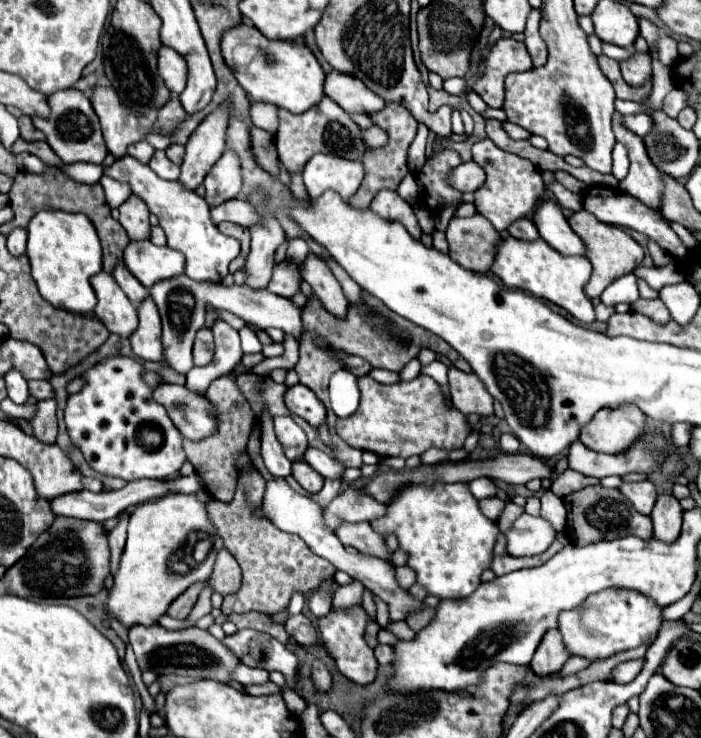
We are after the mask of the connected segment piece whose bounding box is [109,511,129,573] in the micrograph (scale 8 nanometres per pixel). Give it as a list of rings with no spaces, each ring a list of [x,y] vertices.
[[[123,511],[121,513],[121,519],[119,523],[115,525],[115,529],[109,533],[109,551],[111,551],[111,573],[117,571],[119,567],[119,557],[123,553],[123,547],[125,547],[125,535],[127,535],[127,519],[129,519],[129,513]]]

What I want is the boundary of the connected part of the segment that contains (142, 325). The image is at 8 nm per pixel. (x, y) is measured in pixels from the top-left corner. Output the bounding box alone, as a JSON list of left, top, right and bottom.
[129,297,163,361]

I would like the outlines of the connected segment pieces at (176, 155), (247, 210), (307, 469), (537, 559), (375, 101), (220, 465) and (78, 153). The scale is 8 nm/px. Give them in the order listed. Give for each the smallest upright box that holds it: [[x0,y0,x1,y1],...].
[[165,145,185,165],[211,199,261,229],[293,459,323,493],[491,541,563,577],[325,71,385,113],[183,375,255,503],[33,89,107,163]]

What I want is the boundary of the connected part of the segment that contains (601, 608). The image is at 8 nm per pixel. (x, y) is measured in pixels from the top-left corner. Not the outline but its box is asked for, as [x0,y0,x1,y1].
[559,589,661,661]

